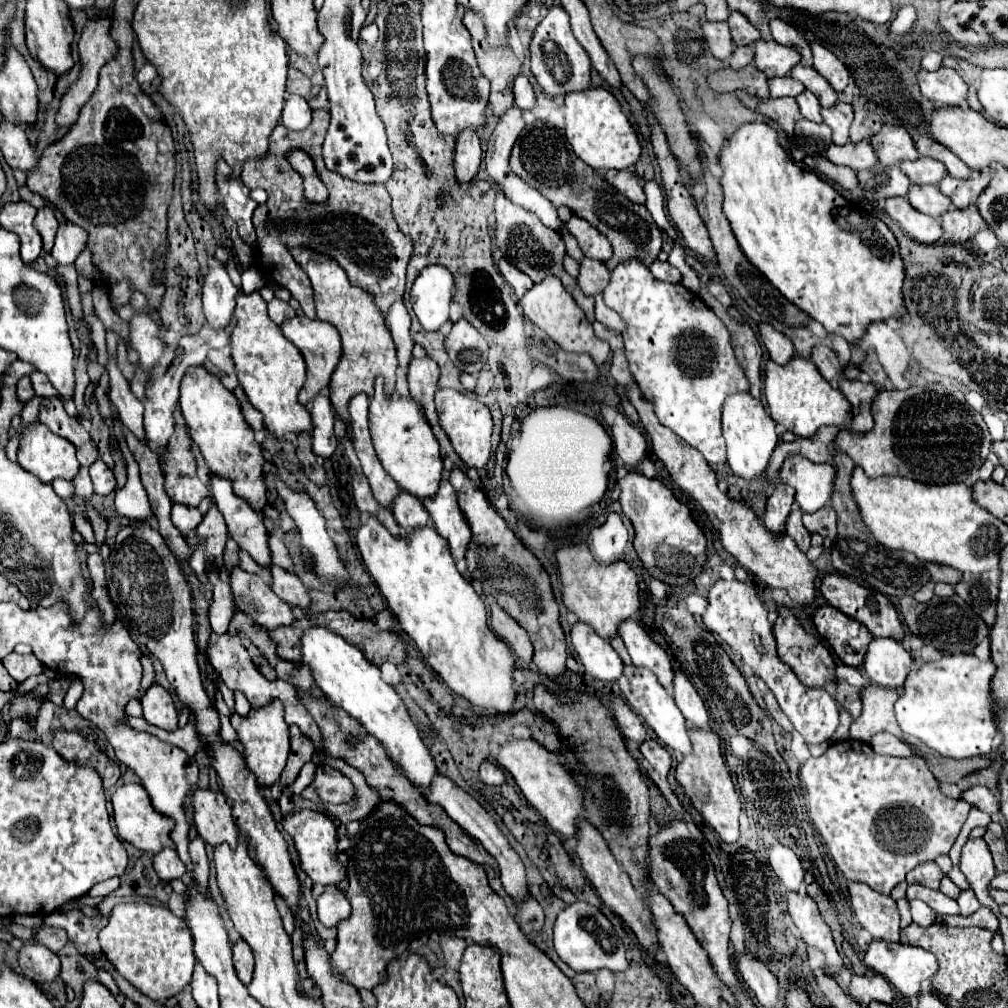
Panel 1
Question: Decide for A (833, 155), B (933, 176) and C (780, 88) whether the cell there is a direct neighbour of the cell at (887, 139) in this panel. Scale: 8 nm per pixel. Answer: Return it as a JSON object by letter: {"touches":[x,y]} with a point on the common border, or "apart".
{"A":{"touches":[874,151]},"B":{"touches":[909,160]},"C":"apart"}

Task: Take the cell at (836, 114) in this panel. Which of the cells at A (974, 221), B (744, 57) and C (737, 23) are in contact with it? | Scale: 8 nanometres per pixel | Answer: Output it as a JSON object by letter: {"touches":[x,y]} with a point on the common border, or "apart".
{"A":"apart","B":"apart","C":"apart"}

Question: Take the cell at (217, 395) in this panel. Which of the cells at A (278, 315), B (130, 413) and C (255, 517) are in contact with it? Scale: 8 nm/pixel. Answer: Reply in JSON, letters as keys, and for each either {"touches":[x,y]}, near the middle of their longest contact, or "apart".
{"A":"apart","B":"apart","C":{"touches":[237,494]}}

